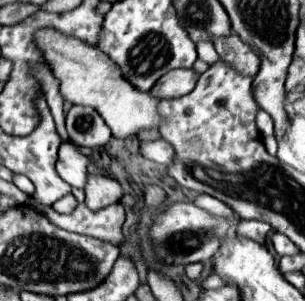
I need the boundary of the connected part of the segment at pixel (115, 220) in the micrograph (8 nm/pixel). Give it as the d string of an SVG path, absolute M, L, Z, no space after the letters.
M32 198L26 204L32 204L36 210L44 212L48 216L48 220L52 220L56 226L60 226L68 232L92 236L92 238L110 242L114 246L122 246L126 242L126 238L122 234L122 224L126 220L126 214L124 214L124 208L120 202L110 204L96 212L90 210L86 204L78 204L72 214L58 214L58 212L54 212L54 208L44 208L44 206L36 204Z

